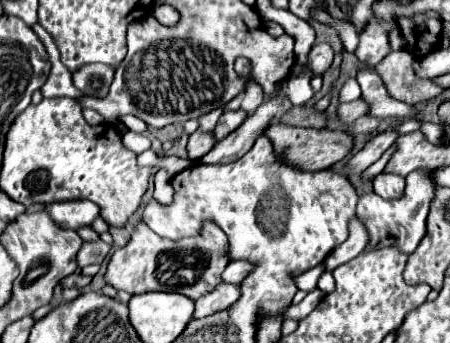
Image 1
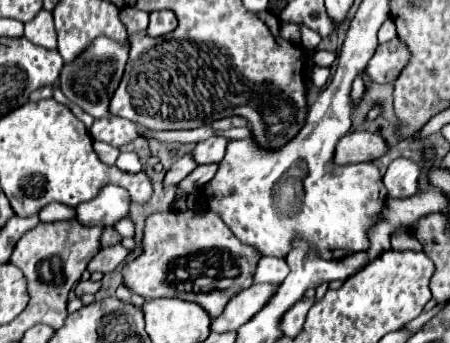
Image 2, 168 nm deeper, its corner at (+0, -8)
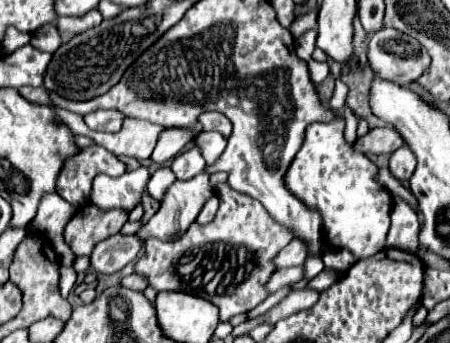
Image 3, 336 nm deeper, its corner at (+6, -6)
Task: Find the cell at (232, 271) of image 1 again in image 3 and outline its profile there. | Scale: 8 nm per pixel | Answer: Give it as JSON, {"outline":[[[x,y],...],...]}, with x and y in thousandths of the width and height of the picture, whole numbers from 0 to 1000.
{"outline":[[[651,694],[607,758],[616,781],[642,781],[642,776],[673,776],[687,746],[687,711],[669,694]]]}

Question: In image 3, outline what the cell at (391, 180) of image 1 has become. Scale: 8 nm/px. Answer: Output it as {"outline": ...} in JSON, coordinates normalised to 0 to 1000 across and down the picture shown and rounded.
{"outline":[[[891,426],[869,449],[864,496],[882,525],[913,519],[918,496],[922,496],[922,449],[909,437],[909,426]]]}

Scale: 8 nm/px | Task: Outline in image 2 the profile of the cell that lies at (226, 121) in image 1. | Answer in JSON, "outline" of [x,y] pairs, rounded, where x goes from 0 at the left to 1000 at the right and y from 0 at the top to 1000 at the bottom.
{"outline":[[[469,397],[451,414],[442,414],[429,437],[433,472],[438,478],[460,478],[460,472],[491,472],[500,455],[500,431],[504,431],[504,402],[500,397]]]}

